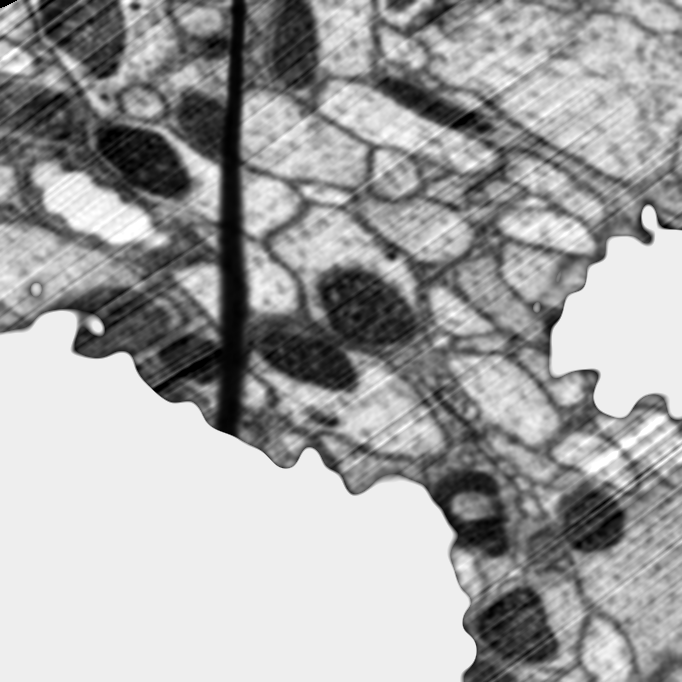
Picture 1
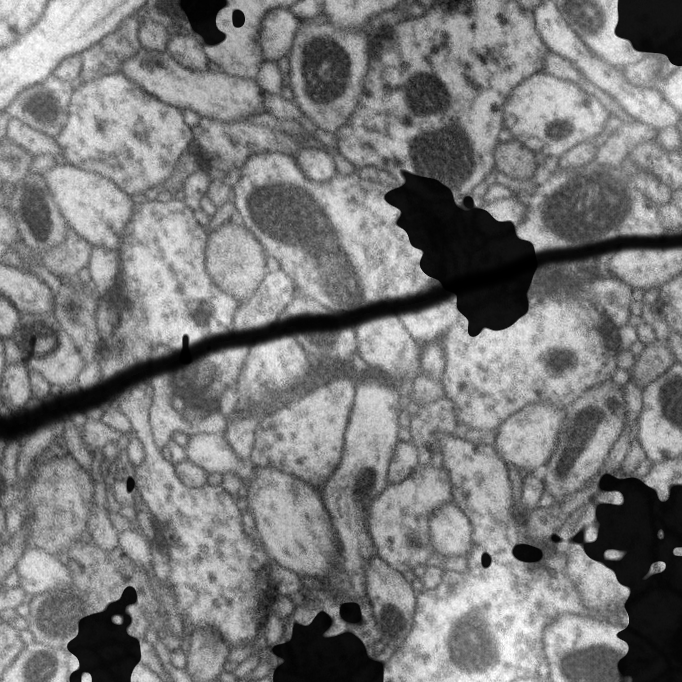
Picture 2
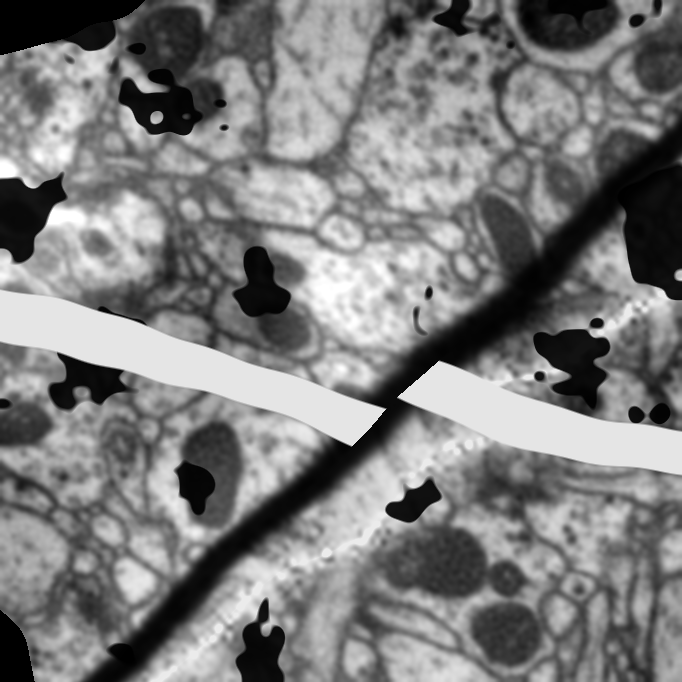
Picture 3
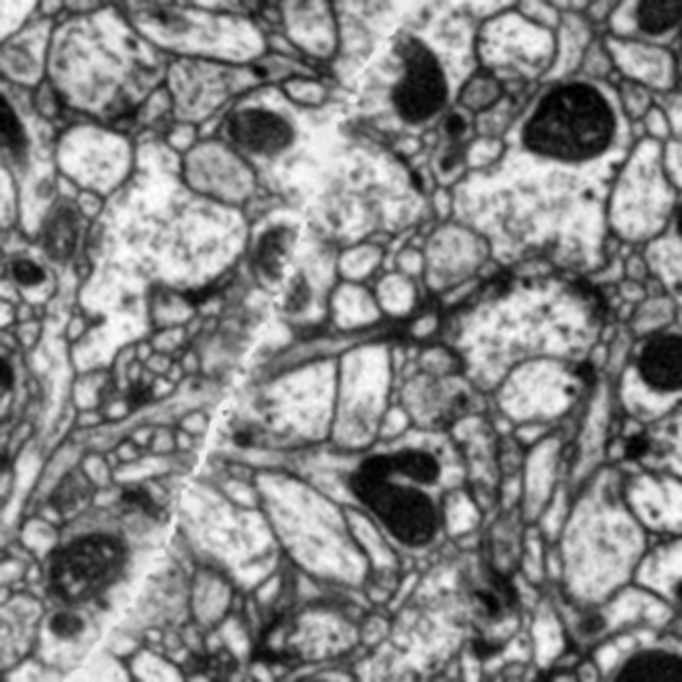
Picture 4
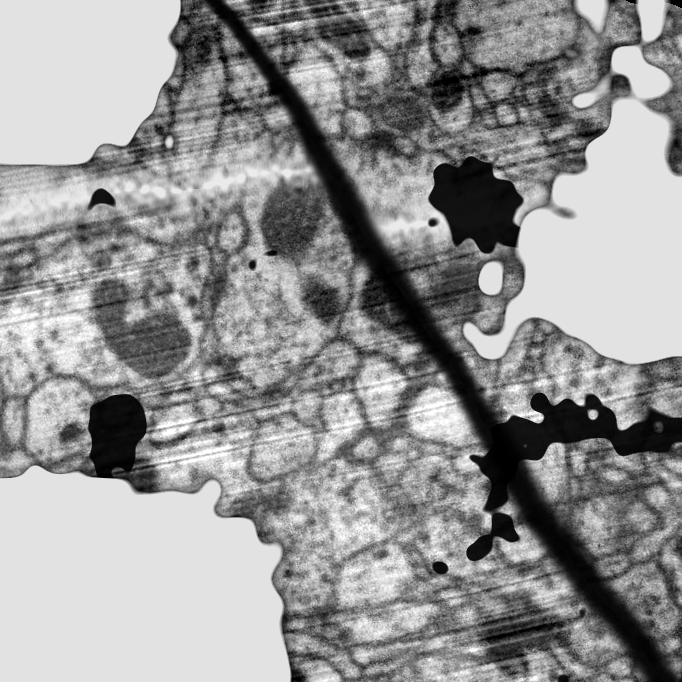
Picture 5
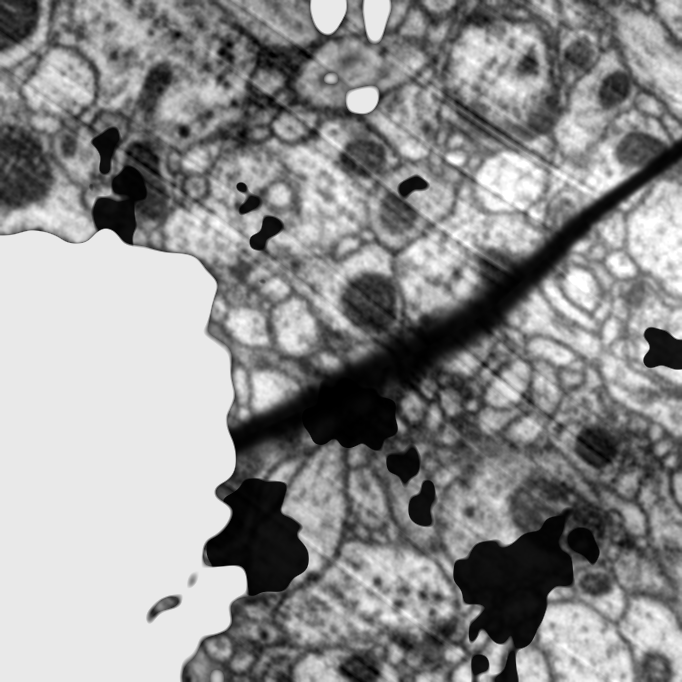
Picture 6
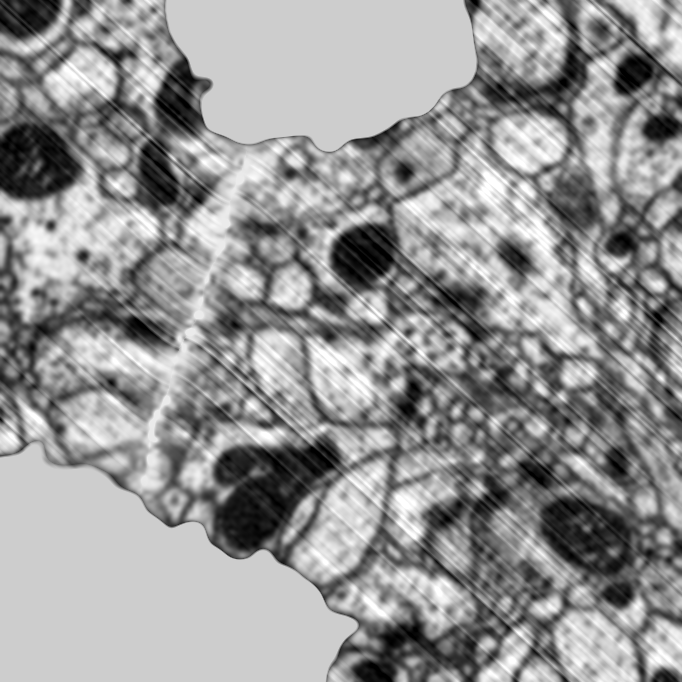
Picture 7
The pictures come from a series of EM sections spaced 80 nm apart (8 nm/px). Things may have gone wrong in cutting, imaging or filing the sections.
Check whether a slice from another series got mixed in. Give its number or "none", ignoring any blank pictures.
1

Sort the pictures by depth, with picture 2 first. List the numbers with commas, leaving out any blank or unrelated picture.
2, 5, 4, 7, 6, 3

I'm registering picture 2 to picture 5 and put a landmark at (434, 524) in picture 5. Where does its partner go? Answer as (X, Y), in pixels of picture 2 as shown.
(471, 453)

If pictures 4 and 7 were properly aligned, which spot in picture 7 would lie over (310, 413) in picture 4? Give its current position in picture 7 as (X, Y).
(341, 394)

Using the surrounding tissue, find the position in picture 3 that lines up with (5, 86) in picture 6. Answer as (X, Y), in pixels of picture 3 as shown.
(593, 86)

